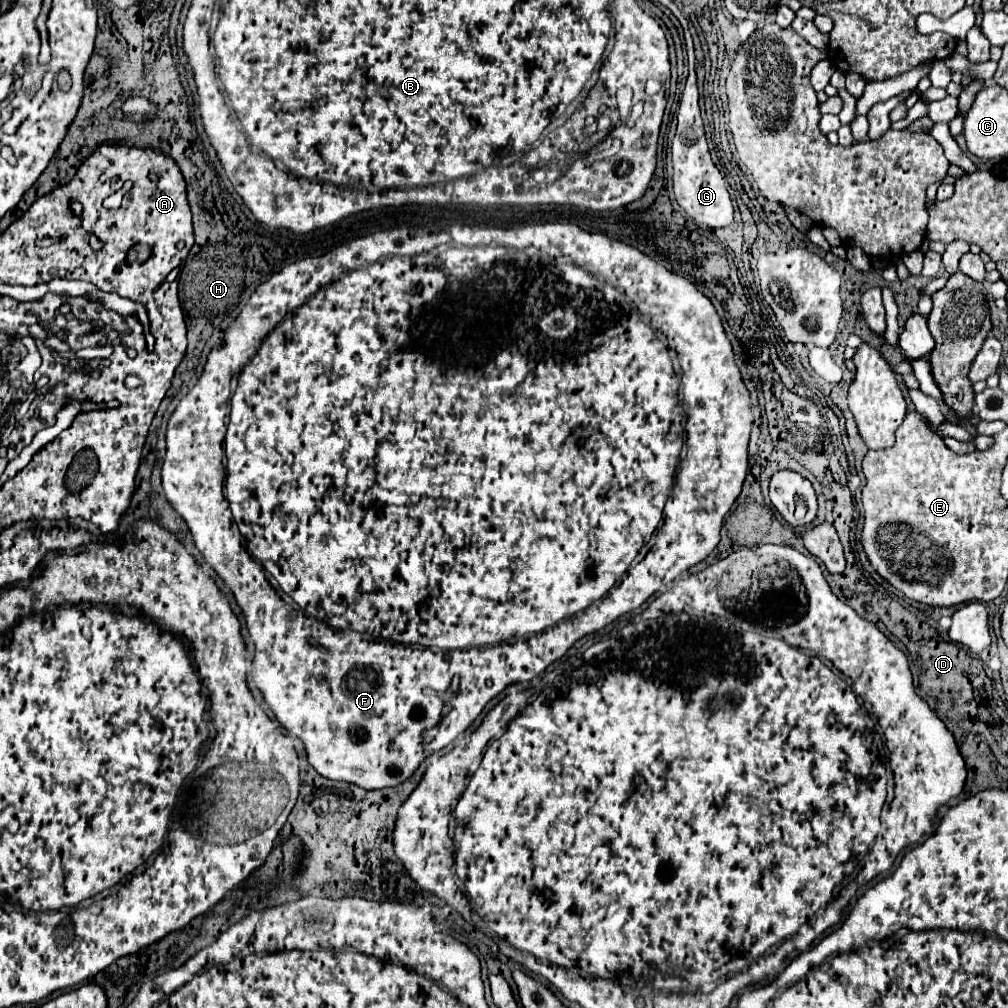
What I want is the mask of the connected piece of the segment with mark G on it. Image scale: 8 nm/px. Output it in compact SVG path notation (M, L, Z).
M689 73L689 79L685 83L685 89L683 89L683 95L679 101L677 133L671 143L673 171L675 171L673 173L673 189L675 189L675 199L677 199L679 207L697 225L707 225L707 227L715 229L715 227L725 227L725 225L733 223L733 205L731 205L725 177L719 173L719 169L711 161L697 101L699 101L699 93L697 93L695 73Z

